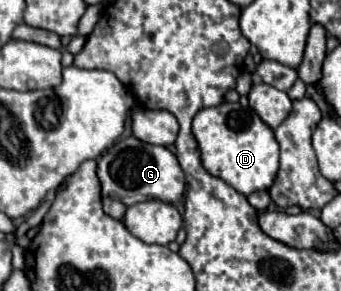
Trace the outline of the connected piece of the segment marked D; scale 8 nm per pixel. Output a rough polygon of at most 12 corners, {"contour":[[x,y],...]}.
{"contour":[[251,107],[201,109],[191,131],[209,175],[271,187],[279,145]]}

